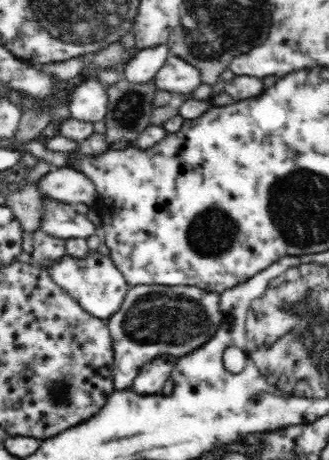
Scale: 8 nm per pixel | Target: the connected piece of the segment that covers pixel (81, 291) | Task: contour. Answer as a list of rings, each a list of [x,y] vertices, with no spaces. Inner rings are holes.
[[[88,251],[86,257],[73,257],[66,253],[58,262],[47,266],[54,281],[82,306],[90,315],[107,321],[122,307],[129,284],[124,275],[115,267],[112,259],[101,252]]]

